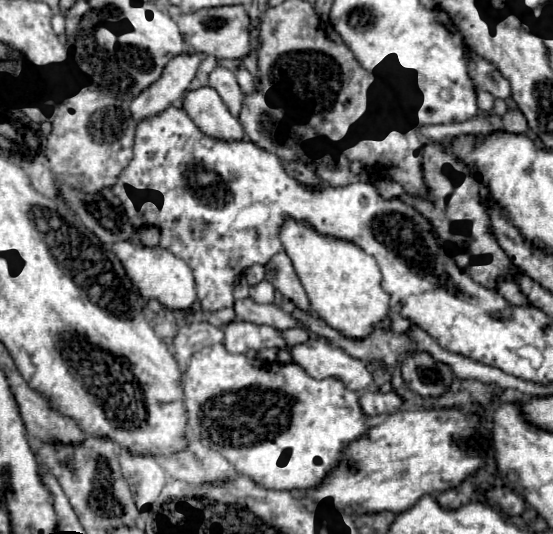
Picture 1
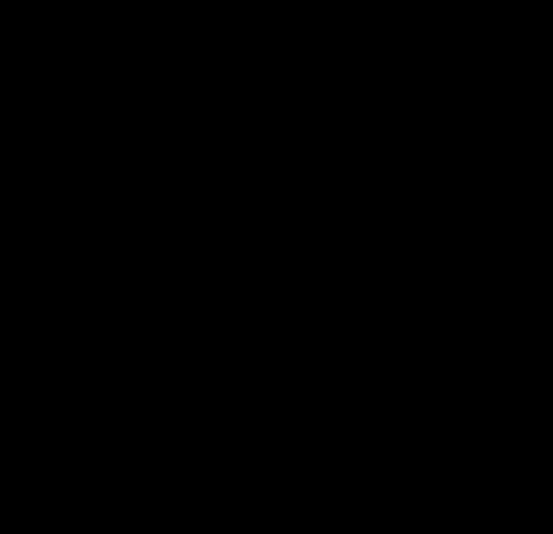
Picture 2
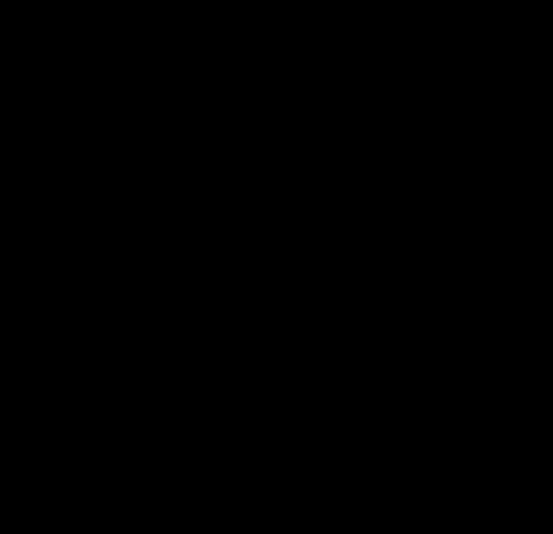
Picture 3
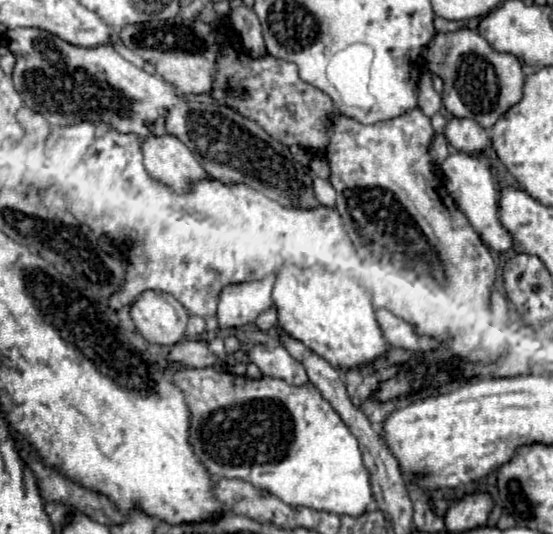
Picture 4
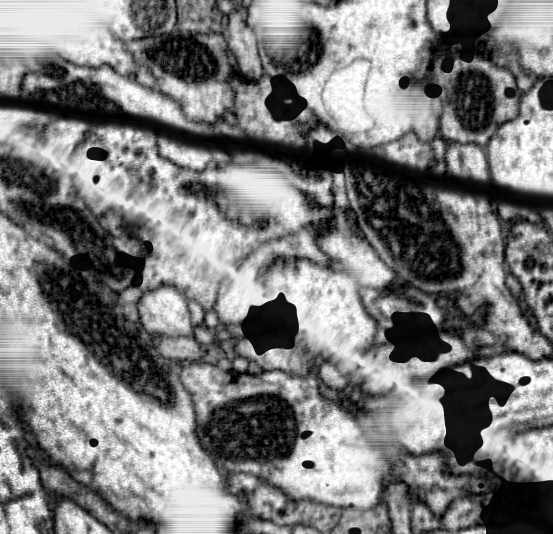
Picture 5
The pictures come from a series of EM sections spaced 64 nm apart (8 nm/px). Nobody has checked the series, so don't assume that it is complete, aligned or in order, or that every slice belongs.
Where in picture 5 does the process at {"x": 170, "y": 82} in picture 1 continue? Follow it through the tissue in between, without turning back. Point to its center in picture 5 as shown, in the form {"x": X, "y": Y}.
{"x": 61, "y": 138}

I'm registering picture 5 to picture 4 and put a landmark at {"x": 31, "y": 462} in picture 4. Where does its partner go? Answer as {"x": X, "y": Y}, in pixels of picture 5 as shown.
{"x": 31, "y": 455}

